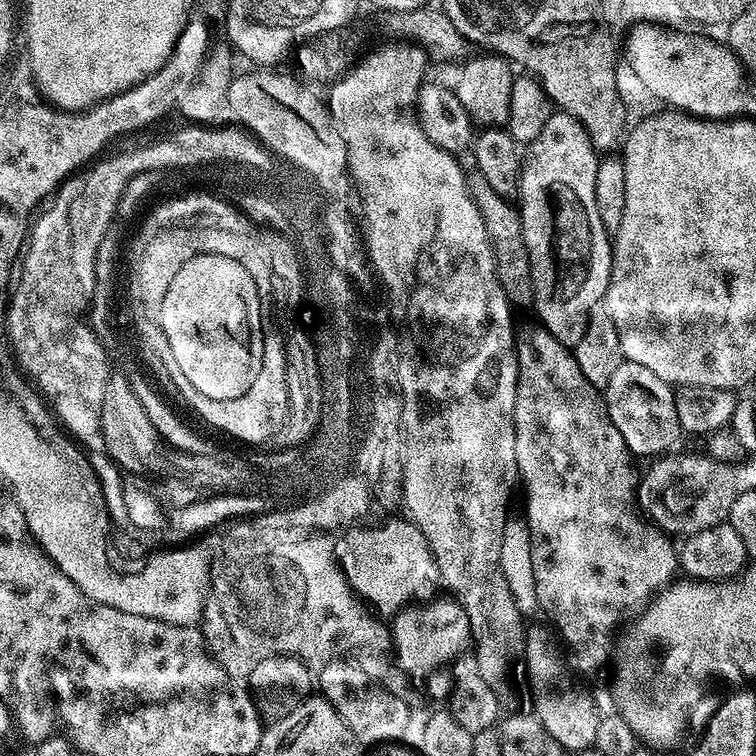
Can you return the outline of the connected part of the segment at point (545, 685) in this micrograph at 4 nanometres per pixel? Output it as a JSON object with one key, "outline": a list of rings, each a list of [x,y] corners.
{"outline":[[[536,624],[533,628],[531,625],[524,634],[524,672],[526,680],[528,676],[528,688],[532,691],[531,711],[546,734],[554,738],[554,742],[569,750],[591,749],[594,734],[598,734],[601,709],[596,709],[596,704],[586,689],[579,688],[572,681],[573,673],[557,633],[551,627],[541,624]]]}

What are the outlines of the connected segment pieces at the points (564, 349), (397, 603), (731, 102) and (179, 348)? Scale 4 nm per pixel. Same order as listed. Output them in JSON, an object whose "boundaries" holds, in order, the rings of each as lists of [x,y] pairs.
{"boundaries":[[[[532,322],[529,328],[519,329],[516,332],[516,357],[518,358],[518,382],[516,383],[516,397],[514,398],[514,426],[516,427],[514,458],[516,459],[516,474],[522,488],[524,484],[524,500],[528,503],[526,517],[532,535],[530,553],[533,558],[537,602],[539,611],[548,615],[549,621],[547,620],[547,623],[555,629],[559,639],[566,645],[567,651],[570,653],[571,667],[577,673],[579,673],[578,671],[584,672],[587,668],[602,667],[607,660],[609,663],[614,652],[612,631],[615,630],[616,623],[635,604],[641,603],[640,605],[643,605],[653,593],[663,589],[677,575],[675,572],[678,572],[678,548],[675,543],[671,544],[673,541],[665,533],[661,532],[655,524],[649,522],[642,515],[641,509],[638,507],[637,461],[634,459],[632,451],[626,446],[622,434],[618,434],[618,426],[614,426],[614,422],[610,422],[610,414],[607,406],[604,405],[601,389],[590,386],[590,382],[586,382],[586,374],[582,374],[581,368],[578,367],[575,351],[562,342],[558,342],[558,338],[554,338],[539,323]]],[[[392,518],[385,524],[360,529],[361,532],[349,542],[348,553],[345,556],[343,553],[344,575],[348,577],[348,583],[356,595],[371,605],[381,617],[395,617],[411,601],[408,599],[427,582],[428,575],[433,575],[432,552],[424,535],[407,518]]],[[[635,23],[627,29],[628,45],[622,52],[628,55],[628,64],[636,75],[636,80],[652,96],[665,100],[672,110],[686,112],[690,116],[699,116],[705,120],[727,120],[741,115],[744,104],[740,101],[740,91],[746,83],[746,72],[741,62],[727,43],[711,40],[708,36],[699,36],[696,30],[677,31],[654,23]]],[[[207,254],[186,261],[178,270],[162,304],[162,324],[175,361],[183,374],[190,378],[195,391],[201,391],[209,398],[234,399],[251,390],[264,360],[265,329],[260,311],[260,291],[248,271],[238,262],[225,256]]]]}

